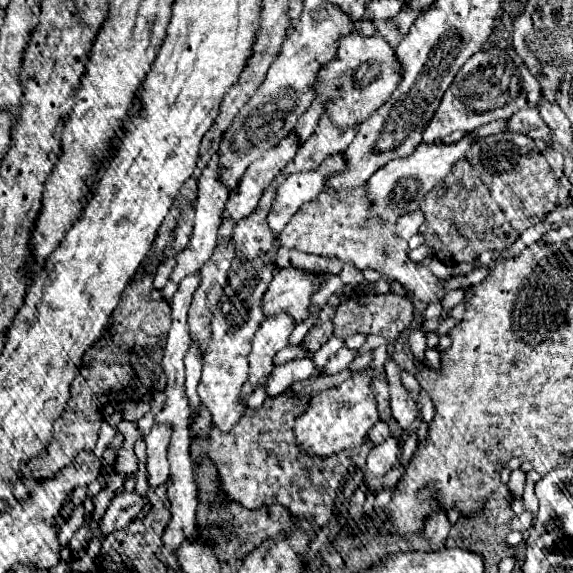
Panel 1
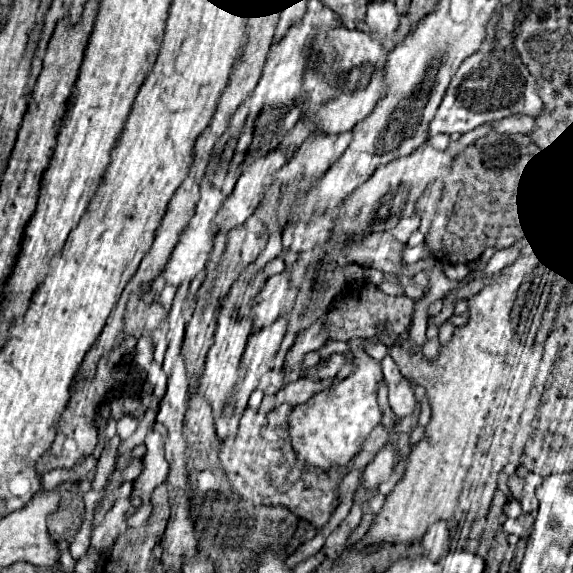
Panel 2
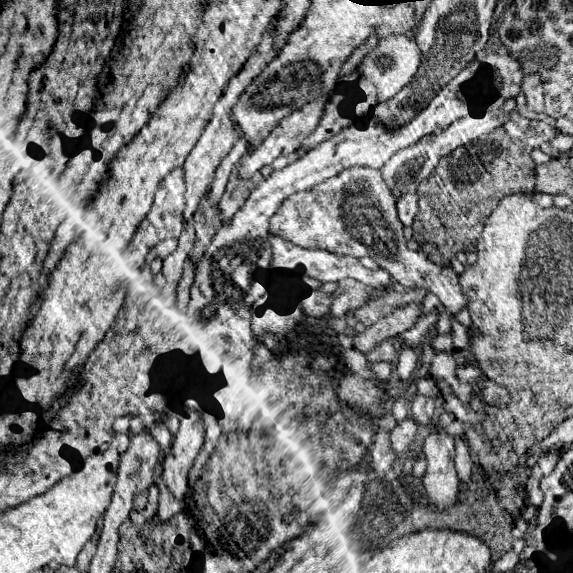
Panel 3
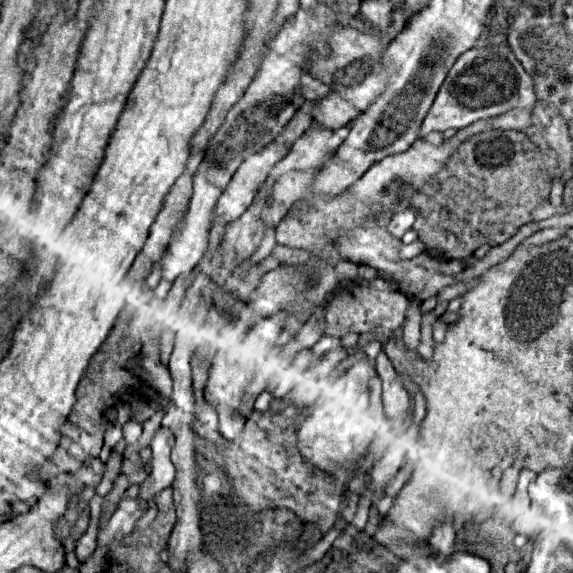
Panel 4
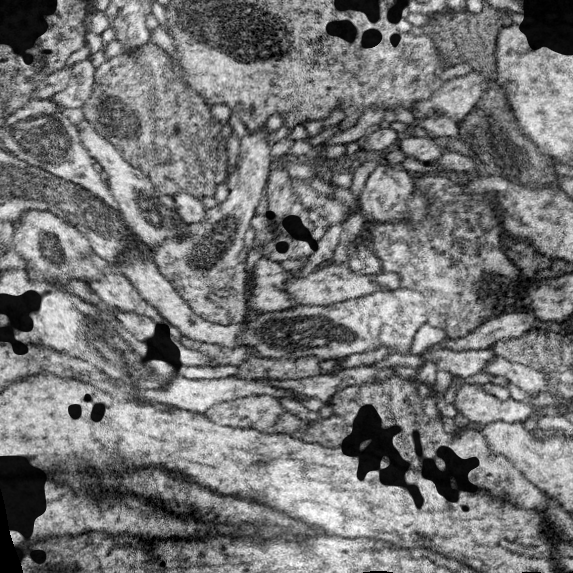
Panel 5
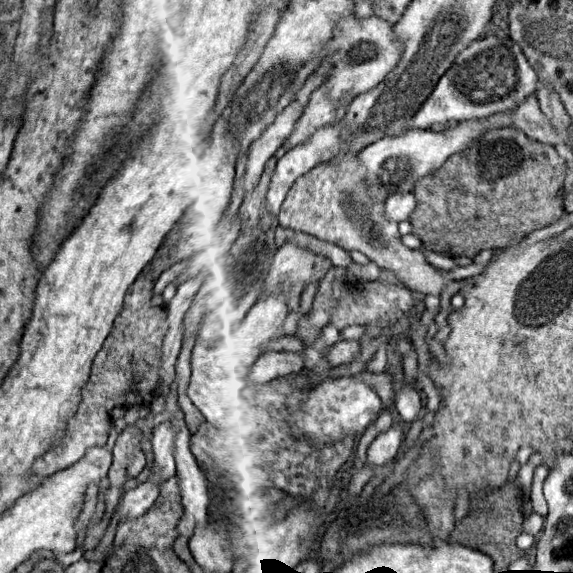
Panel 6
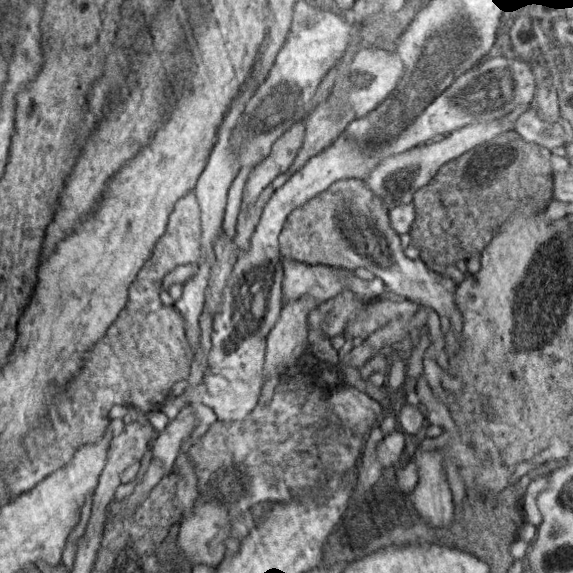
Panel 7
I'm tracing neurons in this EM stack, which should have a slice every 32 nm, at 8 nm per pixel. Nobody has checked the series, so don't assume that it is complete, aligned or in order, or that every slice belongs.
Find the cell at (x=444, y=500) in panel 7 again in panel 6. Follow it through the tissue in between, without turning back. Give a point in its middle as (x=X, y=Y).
(x=433, y=493)

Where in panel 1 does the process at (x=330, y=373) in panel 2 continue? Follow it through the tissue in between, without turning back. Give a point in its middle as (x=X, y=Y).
(x=342, y=360)

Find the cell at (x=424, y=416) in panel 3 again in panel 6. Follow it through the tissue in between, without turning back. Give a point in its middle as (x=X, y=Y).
(x=408, y=402)

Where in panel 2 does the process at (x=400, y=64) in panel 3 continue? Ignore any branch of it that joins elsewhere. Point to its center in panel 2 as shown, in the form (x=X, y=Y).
(x=346, y=80)

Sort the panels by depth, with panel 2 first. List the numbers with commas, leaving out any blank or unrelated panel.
2, 4, 1, 6, 5, 7, 3

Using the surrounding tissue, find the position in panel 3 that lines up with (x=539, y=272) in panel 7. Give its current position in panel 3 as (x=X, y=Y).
(x=533, y=261)

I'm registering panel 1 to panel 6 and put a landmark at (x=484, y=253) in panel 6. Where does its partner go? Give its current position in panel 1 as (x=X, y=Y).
(x=482, y=258)

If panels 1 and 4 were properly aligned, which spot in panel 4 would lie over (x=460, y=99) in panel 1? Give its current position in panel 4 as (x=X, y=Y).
(x=454, y=96)

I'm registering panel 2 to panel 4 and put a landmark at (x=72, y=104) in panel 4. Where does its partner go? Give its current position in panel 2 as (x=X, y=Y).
(x=78, y=107)

